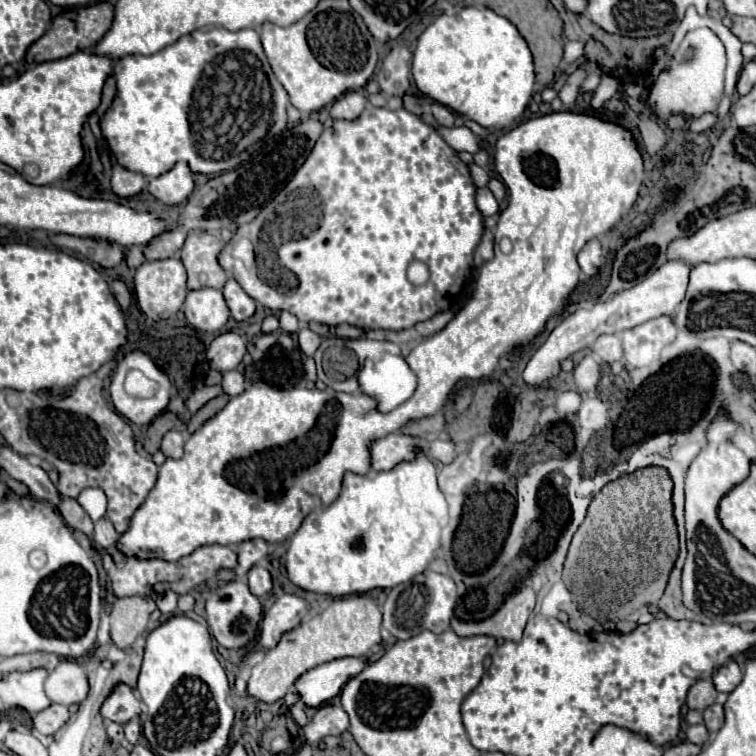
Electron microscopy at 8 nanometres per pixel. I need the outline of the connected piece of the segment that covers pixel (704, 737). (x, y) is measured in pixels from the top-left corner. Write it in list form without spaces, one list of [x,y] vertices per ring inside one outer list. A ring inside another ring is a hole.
[[[703,724],[687,726],[685,736],[687,736],[687,740],[689,740],[689,742],[693,742],[693,744],[705,744],[705,742],[709,740],[709,732],[707,732],[707,728],[705,728]]]

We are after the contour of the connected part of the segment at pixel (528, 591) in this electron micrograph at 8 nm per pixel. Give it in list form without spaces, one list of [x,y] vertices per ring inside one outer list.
[[[523,586],[515,594],[511,594],[493,616],[481,622],[461,622],[453,618],[451,628],[459,636],[487,634],[487,636],[519,642],[523,638],[525,624],[533,614],[535,602],[537,602],[537,592],[531,586]]]

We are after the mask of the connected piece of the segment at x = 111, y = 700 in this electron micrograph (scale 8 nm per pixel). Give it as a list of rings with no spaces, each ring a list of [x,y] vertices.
[[[119,684],[113,694],[105,700],[103,708],[101,708],[103,718],[125,724],[131,718],[141,714],[141,702],[133,696],[133,690],[125,684]]]

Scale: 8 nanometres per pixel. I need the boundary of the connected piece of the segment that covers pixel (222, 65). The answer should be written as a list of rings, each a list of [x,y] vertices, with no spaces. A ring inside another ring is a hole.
[[[211,28],[211,30],[195,30],[193,34],[187,34],[183,38],[179,38],[175,44],[159,50],[157,54],[151,56],[141,56],[141,54],[133,54],[133,56],[125,56],[117,60],[115,66],[115,80],[117,80],[117,98],[113,100],[111,108],[107,110],[105,118],[101,120],[101,130],[105,134],[105,142],[107,146],[115,152],[117,162],[121,162],[121,166],[125,166],[127,170],[137,170],[143,176],[157,176],[167,172],[175,162],[179,160],[187,160],[189,168],[193,172],[203,172],[203,174],[217,174],[217,172],[225,172],[225,170],[233,170],[235,166],[239,166],[243,160],[247,160],[255,150],[259,150],[261,142],[269,136],[277,136],[285,124],[287,124],[287,104],[289,104],[289,96],[285,92],[285,88],[277,82],[275,74],[271,72],[271,66],[265,58],[261,40],[259,40],[259,32],[253,28],[245,28],[245,30],[237,30],[237,32],[229,32],[225,28]]]

